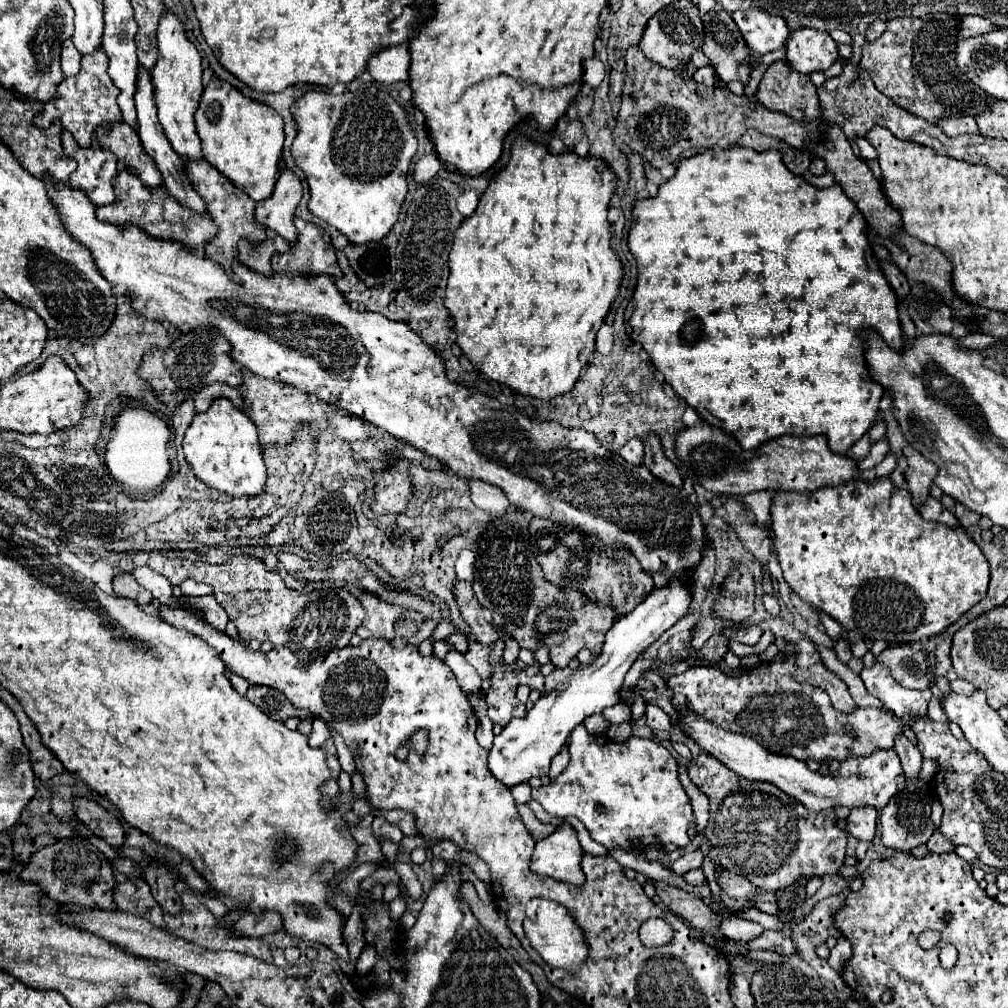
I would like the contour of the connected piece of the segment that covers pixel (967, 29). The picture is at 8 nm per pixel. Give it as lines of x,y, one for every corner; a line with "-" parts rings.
964,16
960,20
958,34
960,36
976,36
976,34
984,34
992,28
996,28
996,26
992,26
990,20
984,20
984,18
978,18
978,16

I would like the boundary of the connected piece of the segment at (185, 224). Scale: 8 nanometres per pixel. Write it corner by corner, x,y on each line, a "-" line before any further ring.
120,170
116,174
116,200
112,204
100,206
96,210
96,216
98,216
98,220
110,222
114,226
132,224
132,226
144,230
152,238
180,242
190,252
200,252
206,246
206,242
210,242
218,232
216,224
208,216
200,216
200,214
180,206
176,200
172,200
164,192
164,188
152,188
152,190
146,188
136,174
126,172
126,170

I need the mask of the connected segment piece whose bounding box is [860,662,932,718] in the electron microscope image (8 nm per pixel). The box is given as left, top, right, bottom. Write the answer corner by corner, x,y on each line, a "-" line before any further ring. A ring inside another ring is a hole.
876,662
872,668
862,668
860,678
864,680
866,690
882,702
884,710
890,710
900,718
926,716
928,700
932,696
930,690
902,688
888,674
888,668
884,664
880,664
880,662

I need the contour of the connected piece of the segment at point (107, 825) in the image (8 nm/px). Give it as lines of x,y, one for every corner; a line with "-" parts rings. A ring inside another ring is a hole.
74,798
74,814
82,824
92,830
94,836
106,840
112,848
120,848
124,844
122,824
100,804
88,798

